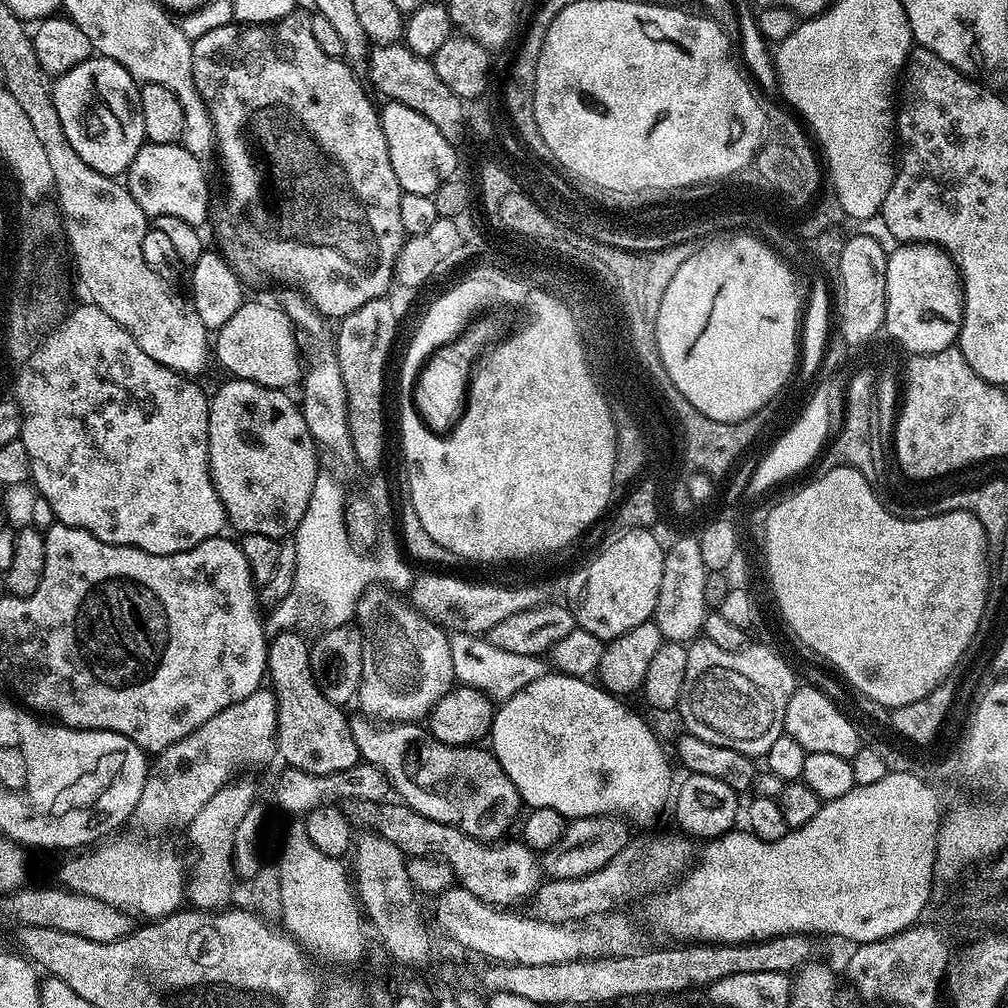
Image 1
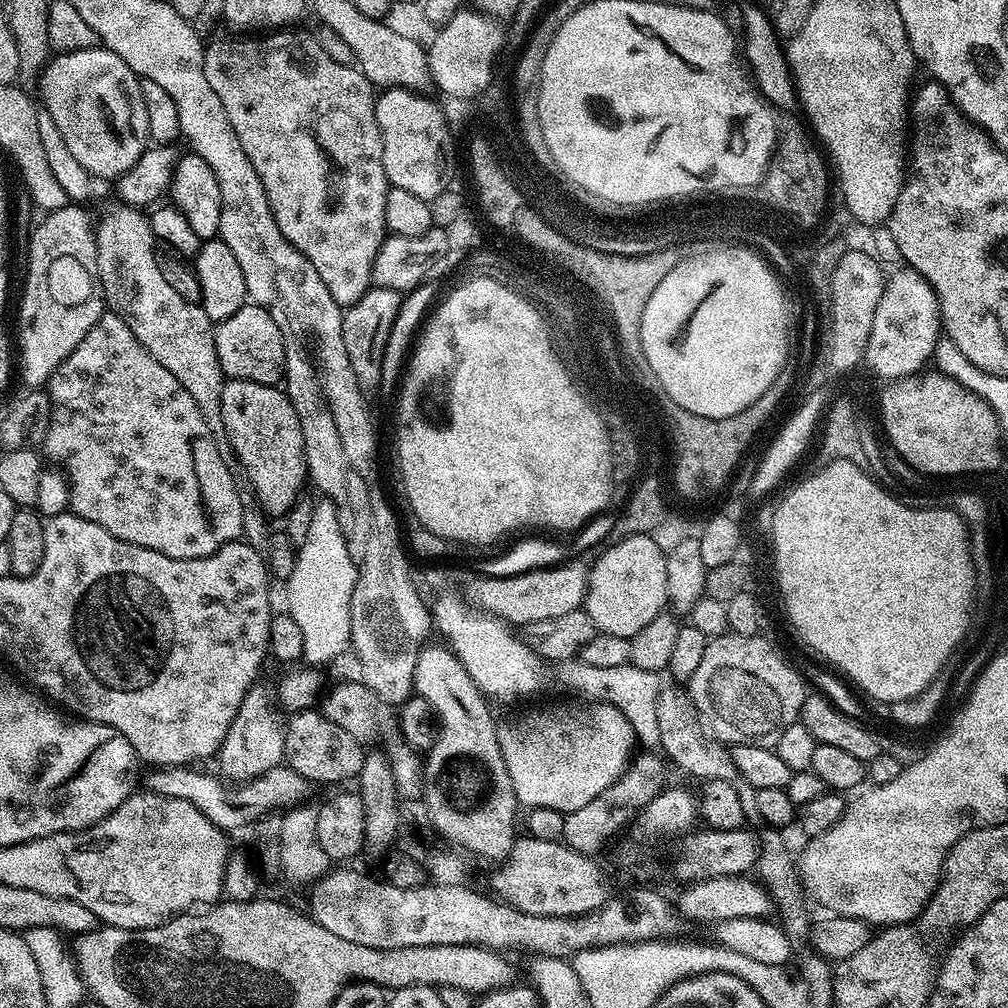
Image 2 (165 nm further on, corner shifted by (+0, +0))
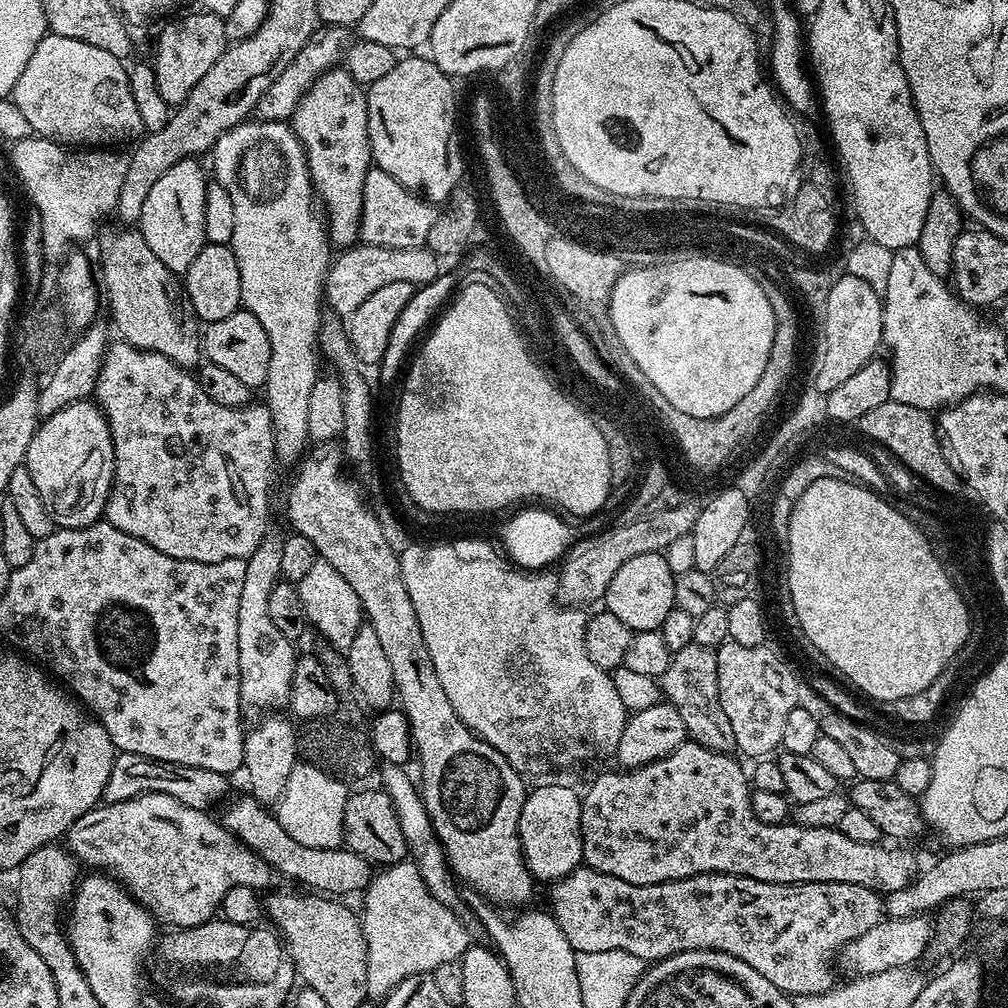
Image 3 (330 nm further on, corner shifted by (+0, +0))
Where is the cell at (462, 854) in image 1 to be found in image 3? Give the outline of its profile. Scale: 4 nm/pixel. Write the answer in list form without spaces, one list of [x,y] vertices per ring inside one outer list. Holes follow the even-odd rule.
[[[581,866],[555,881],[551,888],[552,917],[576,953],[626,951],[645,962],[655,962],[686,950],[714,950],[754,966],[762,978],[774,982],[778,990],[793,998],[829,992],[838,980],[834,971],[838,953],[882,919],[882,900],[877,889],[846,882],[775,884],[725,872],[703,872],[661,884],[631,884]]]

